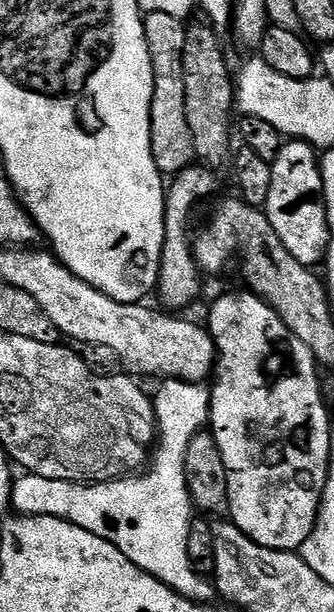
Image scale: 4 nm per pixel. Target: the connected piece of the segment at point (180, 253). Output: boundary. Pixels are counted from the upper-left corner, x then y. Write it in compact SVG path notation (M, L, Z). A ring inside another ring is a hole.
M190 165L185 170L172 176L165 193L165 240L161 250L161 265L157 273L156 294L161 294L164 306L185 307L201 291L202 272L193 259L189 231L189 214L193 211L197 199L217 187L217 179L212 170L204 165Z

